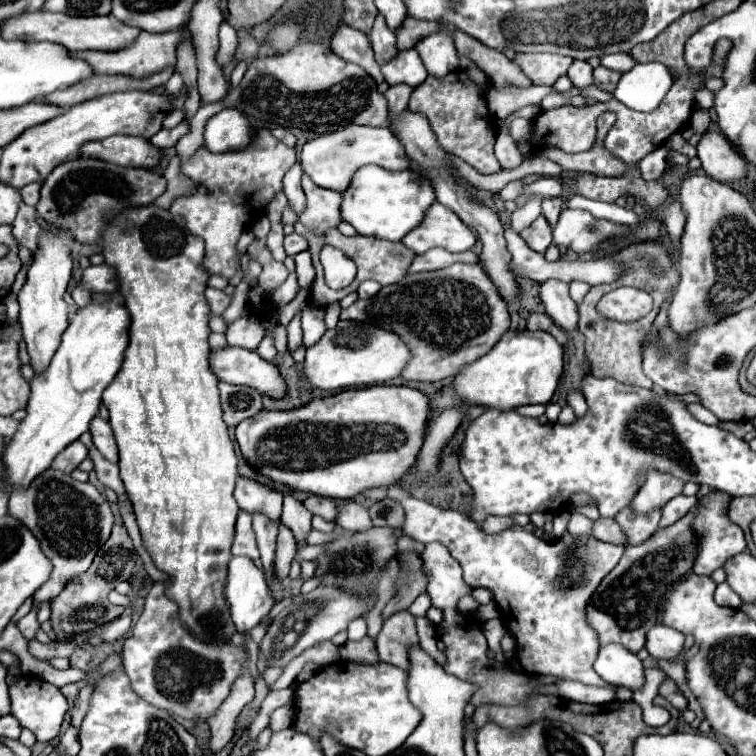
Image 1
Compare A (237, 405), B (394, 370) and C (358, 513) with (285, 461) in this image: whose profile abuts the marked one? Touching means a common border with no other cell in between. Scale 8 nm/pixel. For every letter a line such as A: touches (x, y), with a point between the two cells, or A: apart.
A: touches (247, 418)
B: touches (368, 385)
C: touches (346, 500)

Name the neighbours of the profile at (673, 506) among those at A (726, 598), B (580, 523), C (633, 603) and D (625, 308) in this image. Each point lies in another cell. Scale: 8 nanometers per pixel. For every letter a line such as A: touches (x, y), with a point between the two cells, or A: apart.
A: apart
B: apart
C: touches (679, 518)
D: apart

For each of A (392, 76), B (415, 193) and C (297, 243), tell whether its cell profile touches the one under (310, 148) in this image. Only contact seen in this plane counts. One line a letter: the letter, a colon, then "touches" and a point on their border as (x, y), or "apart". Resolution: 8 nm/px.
A: apart
B: touches (375, 165)
C: apart

